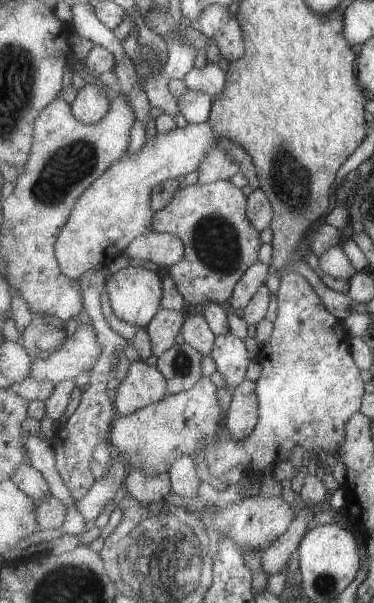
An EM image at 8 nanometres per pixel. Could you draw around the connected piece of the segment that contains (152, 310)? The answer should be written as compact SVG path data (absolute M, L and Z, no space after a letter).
M127 266L114 273L107 288L111 295L111 305L114 314L121 320L137 327L147 328L158 313L162 311L165 299L165 282L158 272L146 267Z

